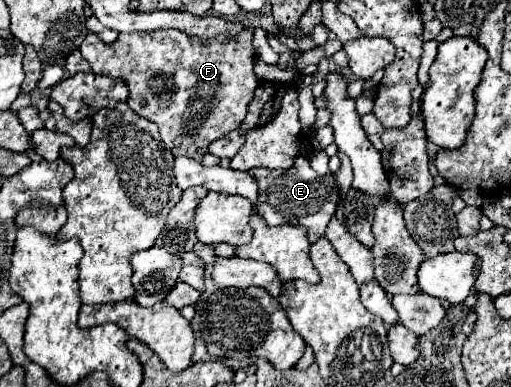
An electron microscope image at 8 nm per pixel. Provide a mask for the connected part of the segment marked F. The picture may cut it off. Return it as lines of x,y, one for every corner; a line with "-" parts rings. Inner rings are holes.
245,27
241,41
209,47
175,29
119,33
115,43
109,45
87,33
81,53
93,73
121,79
129,87
129,107
141,117
155,121
165,147
175,157
183,155
201,161
215,139
241,127
259,85
259,79
253,75
255,51
251,31
253,27

